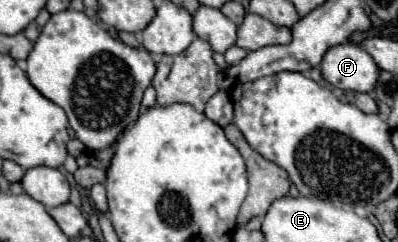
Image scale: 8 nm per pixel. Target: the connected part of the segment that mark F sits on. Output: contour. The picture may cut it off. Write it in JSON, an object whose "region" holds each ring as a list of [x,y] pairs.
{"region":[[[352,42],[330,48],[324,54],[320,70],[332,86],[352,92],[372,92],[380,76],[380,68],[372,56]]]}

